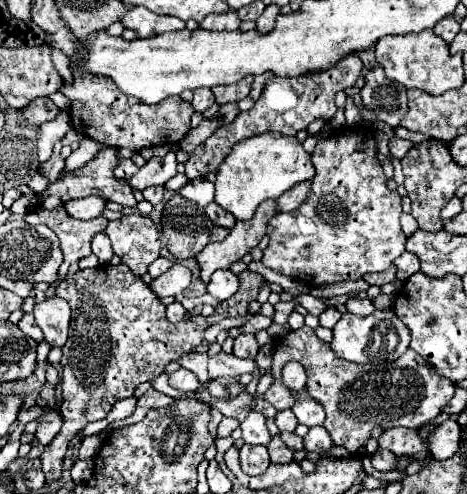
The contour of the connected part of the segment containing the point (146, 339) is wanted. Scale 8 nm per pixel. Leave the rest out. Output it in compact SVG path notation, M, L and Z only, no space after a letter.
M101 264L67 274L57 286L57 296L69 302L73 314L69 340L63 346L61 358L63 404L59 412L63 416L63 426L41 454L41 470L45 476L61 476L61 460L71 438L75 438L81 428L105 418L117 400L133 396L139 384L157 378L169 362L179 360L185 352L199 346L209 328L205 316L193 316L187 322L171 324L165 318L161 300L127 268L127 264Z

